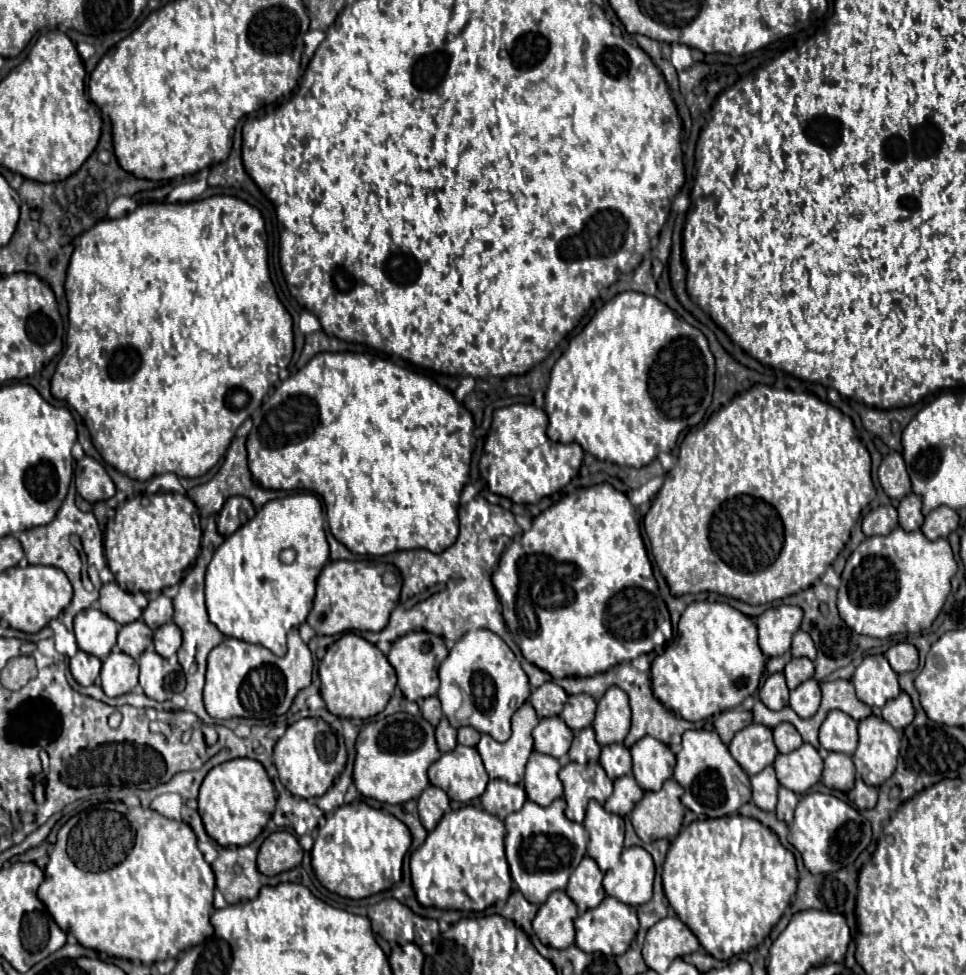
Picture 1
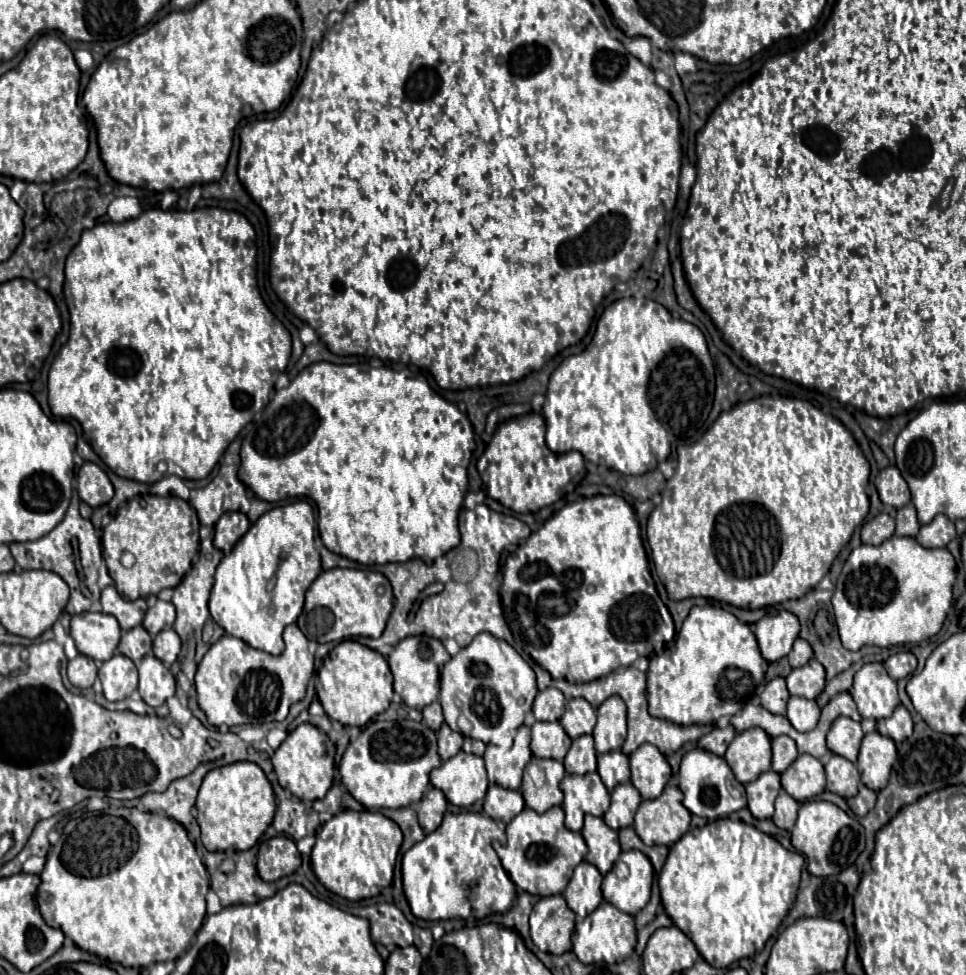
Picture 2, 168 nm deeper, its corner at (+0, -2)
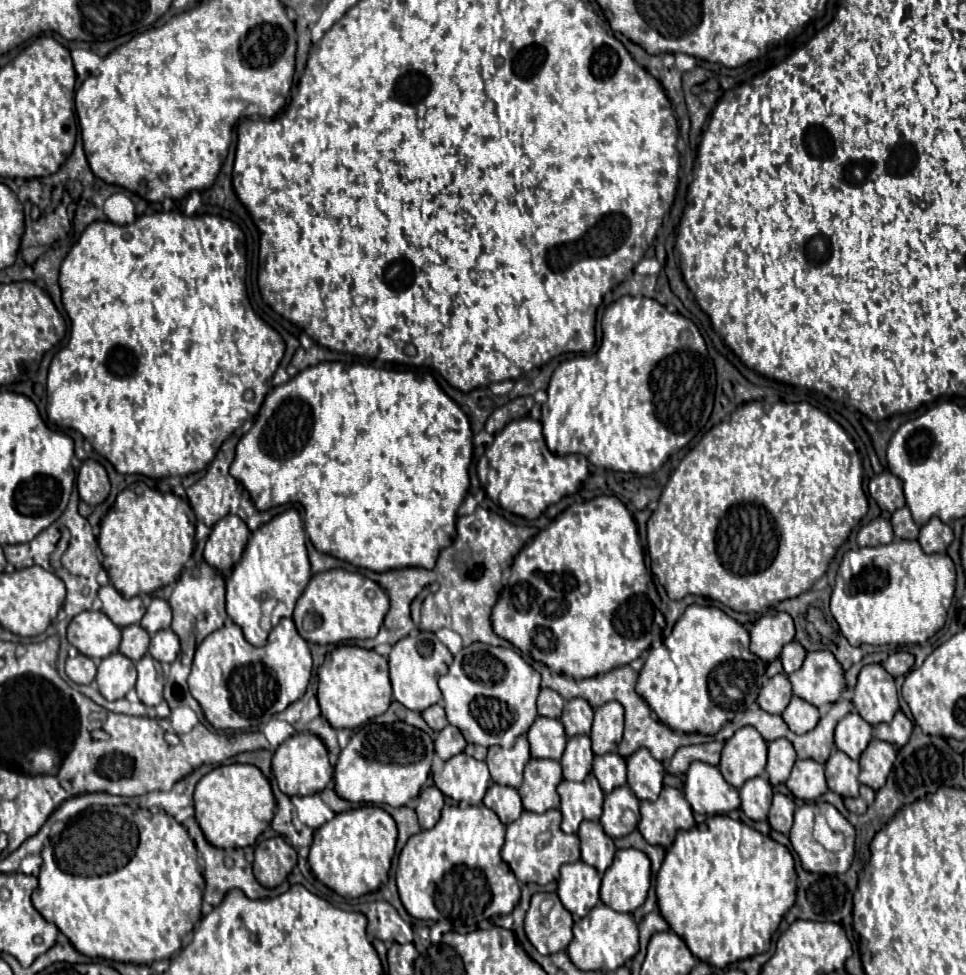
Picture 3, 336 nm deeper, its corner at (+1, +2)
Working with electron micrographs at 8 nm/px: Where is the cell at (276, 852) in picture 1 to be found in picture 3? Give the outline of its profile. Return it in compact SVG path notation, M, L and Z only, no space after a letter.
M275 836L269 840L263 840L255 848L255 862L253 872L261 886L275 888L279 886L287 874L297 864L297 852L291 844L285 842L285 838Z

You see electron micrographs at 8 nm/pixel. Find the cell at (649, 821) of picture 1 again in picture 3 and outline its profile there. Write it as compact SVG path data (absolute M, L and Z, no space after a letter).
M665 786L655 802L641 802L639 832L649 844L669 848L677 830L689 830L693 824L693 810L677 788Z

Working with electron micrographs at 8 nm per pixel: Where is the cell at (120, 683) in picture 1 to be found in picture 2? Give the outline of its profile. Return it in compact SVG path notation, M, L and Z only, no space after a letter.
M116 652L110 660L106 660L100 666L98 678L102 682L106 700L110 700L110 702L124 700L138 688L136 666L126 656L120 656L120 652Z

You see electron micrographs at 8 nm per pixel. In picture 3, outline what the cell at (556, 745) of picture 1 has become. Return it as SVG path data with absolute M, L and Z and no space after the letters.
M539 716L531 724L527 738L529 738L529 744L531 744L531 756L533 758L561 760L561 754L565 750L565 742L567 742L561 720Z

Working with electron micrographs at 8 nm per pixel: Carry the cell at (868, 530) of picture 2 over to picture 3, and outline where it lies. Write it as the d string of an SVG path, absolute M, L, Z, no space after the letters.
M885 518L871 520L857 534L859 546L879 546L879 544L889 544L891 540L893 540L893 528L891 522Z

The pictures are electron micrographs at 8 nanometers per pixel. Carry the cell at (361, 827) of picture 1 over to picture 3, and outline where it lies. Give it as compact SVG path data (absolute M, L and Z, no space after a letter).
M361 806L339 812L333 820L315 830L309 852L309 866L317 880L339 896L359 898L367 892L375 892L381 884L387 882L391 858L395 854L395 840L395 820L391 820L385 810L377 806Z

